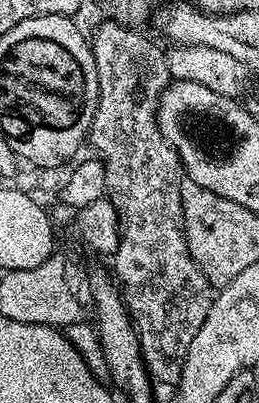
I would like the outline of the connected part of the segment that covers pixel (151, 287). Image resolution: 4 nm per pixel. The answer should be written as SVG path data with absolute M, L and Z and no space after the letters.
M114 19L106 20L101 22L96 27L95 34L90 34L89 37L93 59L97 63L97 83L99 84L99 110L93 115L91 130L89 132L89 145L92 145L96 149L92 150L94 150L105 167L106 196L110 198L112 204L118 209L118 214L121 218L121 232L118 235L117 244L113 249L113 255L115 255L114 280L123 294L123 302L127 305L127 310L131 312L131 320L135 322L135 330L139 336L139 341L145 341L145 345L147 345L147 347L141 347L141 351L143 352L143 361L147 365L148 373L151 374L156 382L163 381L167 387L171 387L176 384L176 381L173 380L173 363L175 361L167 361L167 357L173 355L173 353L177 353L183 347L183 343L188 343L187 339L193 335L193 331L197 331L195 329L197 325L205 323L205 319L211 310L213 286L209 283L209 279L205 279L205 275L197 267L193 255L189 255L189 247L185 243L185 223L183 222L183 208L181 207L181 183L185 174L183 166L179 164L177 151L167 142L159 126L159 100L161 99L161 95L167 90L167 86L172 82L169 66L167 65L167 54L163 49L159 50L145 34L139 33L143 31L140 31L138 28L123 25Z

